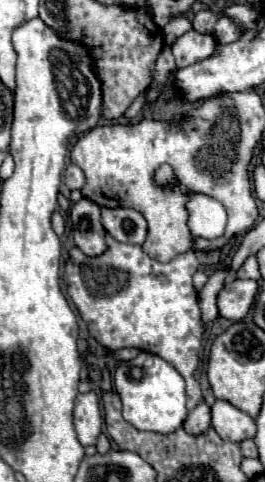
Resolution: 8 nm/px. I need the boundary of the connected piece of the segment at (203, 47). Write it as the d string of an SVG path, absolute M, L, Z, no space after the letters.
M197 30L185 32L177 42L171 46L175 54L177 68L185 68L187 64L195 64L199 60L207 60L217 52L217 38L213 34L201 34Z

